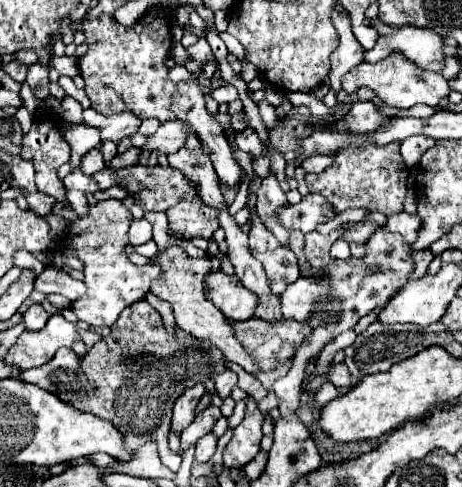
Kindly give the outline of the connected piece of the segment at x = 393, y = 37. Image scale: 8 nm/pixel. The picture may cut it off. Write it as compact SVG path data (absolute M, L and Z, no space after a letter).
M378 18L372 20L372 26L378 30L380 38L376 46L364 54L364 60L378 62L386 58L392 50L398 50L424 70L434 70L434 72L444 70L446 64L444 42L438 34L434 34L434 30L418 30L414 26L404 26L402 30L390 30L390 26L382 26Z

